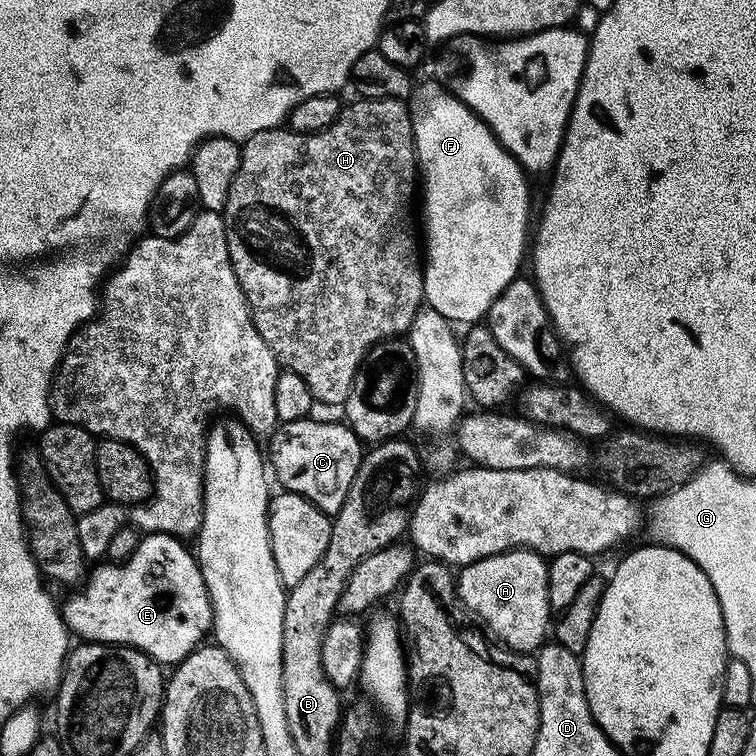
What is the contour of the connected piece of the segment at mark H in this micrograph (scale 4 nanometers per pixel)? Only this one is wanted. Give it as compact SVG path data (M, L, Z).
M356 98L353 104L345 103L341 107L338 118L326 130L315 132L314 134L298 134L293 132L287 126L279 128L267 128L258 134L254 134L249 140L243 141L240 150L240 165L238 166L238 174L234 174L234 182L230 186L230 198L226 198L226 206L222 213L224 217L224 225L228 233L226 234L226 242L230 250L230 262L234 266L234 274L238 278L238 282L244 291L244 297L248 299L248 308L252 311L252 321L258 330L258 334L262 334L262 342L266 342L266 346L270 346L270 350L276 356L276 362L281 369L298 374L298 378L302 378L302 382L306 382L306 386L310 386L310 394L313 401L324 404L343 405L347 400L352 383L356 377L356 373L360 370L360 365L364 363L368 351L374 345L379 344L381 340L391 340L399 337L401 334L407 333L412 327L416 312L425 303L424 299L424 264L422 263L422 248L416 245L416 236L418 240L418 232L412 229L412 195L418 192L418 161L416 158L416 139L414 138L414 126L412 125L412 113L409 105L402 100L394 98L374 98L373 100L365 100Z

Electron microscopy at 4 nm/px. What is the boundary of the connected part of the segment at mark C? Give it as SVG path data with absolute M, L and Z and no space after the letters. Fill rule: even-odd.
M312 419L280 424L267 441L269 444L268 448L266 444L266 456L270 461L275 483L277 480L283 491L304 496L324 512L335 514L342 502L346 502L350 482L354 482L354 474L358 474L362 441L347 423L335 424L332 420Z

